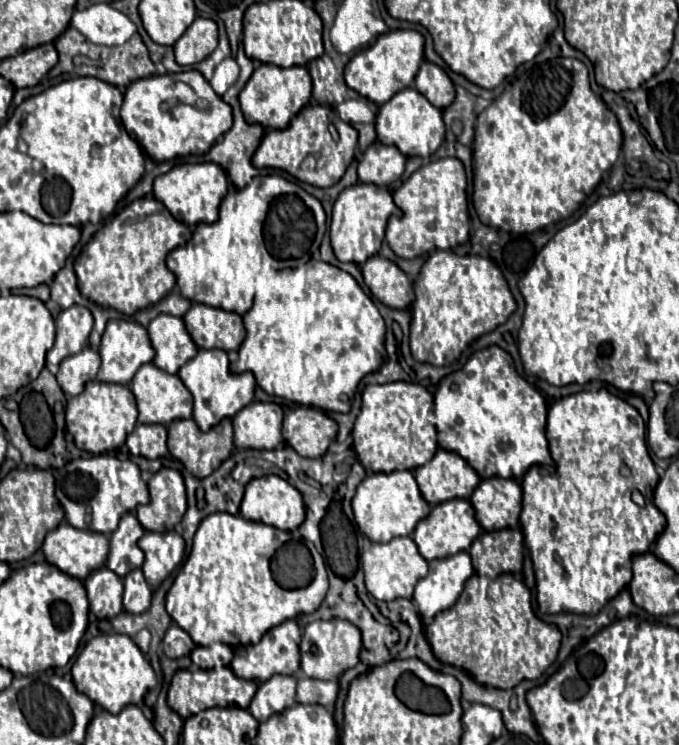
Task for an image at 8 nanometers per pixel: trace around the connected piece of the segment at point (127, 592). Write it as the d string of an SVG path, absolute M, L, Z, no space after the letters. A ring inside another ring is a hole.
M133 569L123 577L123 609L127 613L145 613L151 605L151 595L153 591L147 585L141 569Z

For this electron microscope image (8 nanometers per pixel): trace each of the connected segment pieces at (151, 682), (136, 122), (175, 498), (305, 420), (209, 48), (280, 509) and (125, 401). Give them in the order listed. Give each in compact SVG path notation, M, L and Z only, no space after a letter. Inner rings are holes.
M99 635L85 643L73 663L73 683L79 693L87 695L93 703L101 705L109 713L117 713L127 705L141 705L147 691L157 685L153 667L143 657L141 649L129 635Z
M189 69L133 81L125 91L121 123L151 159L169 161L191 153L205 155L211 145L229 131L233 117L231 107L209 87L205 77L199 71Z
M159 469L149 481L151 501L137 507L135 515L145 531L165 533L171 531L183 517L187 509L185 483L179 471Z
M299 405L285 414L283 439L301 457L323 457L337 435L337 423L323 411Z
M197 17L183 37L173 45L175 61L183 67L191 67L209 57L217 47L217 25L211 19Z
M267 475L261 479L253 479L249 487L245 489L245 497L241 503L241 515L249 521L259 521L265 525L273 525L277 529L293 531L305 521L305 503L301 499L301 493L287 483L285 479L277 475Z
M89 381L85 391L71 397L67 403L67 431L73 435L75 445L89 453L107 453L119 449L137 423L135 397L125 385Z

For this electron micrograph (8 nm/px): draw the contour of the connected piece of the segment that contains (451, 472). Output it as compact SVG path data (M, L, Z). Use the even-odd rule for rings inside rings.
M439 449L435 457L415 469L415 479L423 499L429 505L437 505L449 499L469 499L469 495L479 485L479 475L451 451Z

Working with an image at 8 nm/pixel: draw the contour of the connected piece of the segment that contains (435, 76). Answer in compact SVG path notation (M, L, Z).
M423 61L423 65L419 67L415 89L425 95L427 101L437 109L445 109L455 99L455 89L447 73L429 61Z

